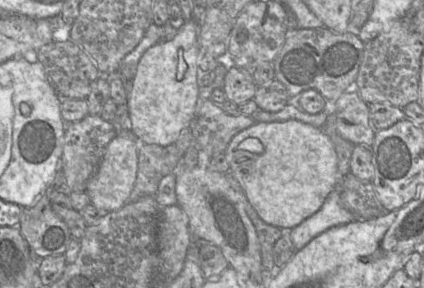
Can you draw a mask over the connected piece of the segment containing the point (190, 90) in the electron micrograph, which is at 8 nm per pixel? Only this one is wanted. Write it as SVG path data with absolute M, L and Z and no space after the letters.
M192 19L179 29L171 40L153 45L142 55L133 79L127 83L131 132L139 143L168 146L179 138L184 129L191 127L199 96L197 70L200 53L200 30L201 27Z

